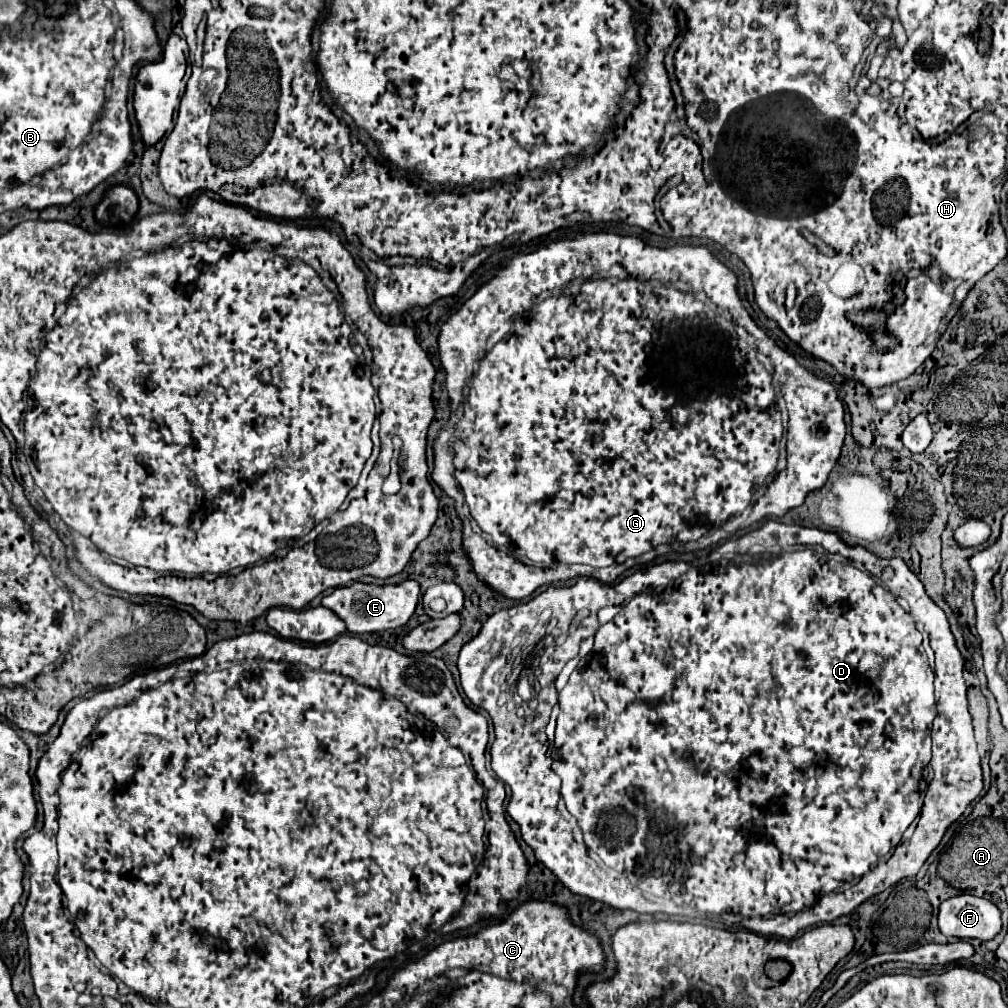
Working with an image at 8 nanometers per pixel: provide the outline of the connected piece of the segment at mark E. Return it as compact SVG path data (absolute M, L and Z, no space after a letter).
M406 579L398 585L374 585L356 581L348 587L338 587L322 597L322 605L338 613L340 619L348 625L348 631L352 633L374 633L400 627L412 617L418 601L420 601L420 585L414 579Z

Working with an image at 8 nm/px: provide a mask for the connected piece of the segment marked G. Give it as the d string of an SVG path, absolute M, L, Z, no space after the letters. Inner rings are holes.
M602 231L602 233L584 233L574 239L557 240L549 244L548 247L539 248L534 253L514 256L510 263L506 263L506 267L500 269L500 273L494 279L484 283L444 323L444 327L440 331L440 337L438 337L438 351L440 351L442 367L446 369L446 389L448 389L448 395L450 395L450 401L452 401L452 411L456 411L462 405L464 391L466 391L468 383L470 383L470 395L464 401L464 417L460 419L460 423L458 423L458 427L454 431L454 451L452 451L450 425L446 429L442 429L438 439L436 439L432 479L446 491L446 495L450 495L456 501L456 511L463 523L463 547L466 549L468 557L472 559L472 567L474 567L476 575L482 577L482 581L486 581L494 591L498 591L498 593L502 593L502 595L506 595L510 599L528 597L534 589L550 583L550 579L574 577L572 569L568 571L566 565L564 565L564 569L556 569L556 571L548 569L548 567L556 567L558 563L584 563L584 565L592 565L592 567L606 567L606 569L594 569L596 575L592 575L592 577L596 577L596 579L600 579L604 583L610 583L620 573L624 573L624 565L616 565L616 563L624 563L628 557L638 557L638 555L658 547L660 543L668 543L672 539L674 541L682 541L682 543L696 541L710 527L718 527L724 521L728 521L730 517L740 515L748 507L754 491L776 469L778 445L780 445L780 439L782 439L782 421L780 421L780 411L778 411L778 407L774 403L774 391L772 391L772 385L770 385L772 379L770 379L770 373L756 359L756 350L757 355L762 354L772 361L775 373L782 372L782 375L788 377L788 395L786 395L788 397L786 399L788 401L788 417L790 417L788 431L786 431L786 459L788 459L788 465L766 487L766 493L754 505L750 505L750 509L746 513L746 519L744 519L746 525L762 521L764 517L782 517L788 509L802 505L810 491L820 489L826 483L828 473L832 471L836 459L840 457L840 449L842 449L842 443L844 443L844 437L846 437L844 407L838 401L838 395L836 395L834 387L828 381L822 381L822 379L814 377L810 371L806 371L804 367L800 367L788 353L784 353L770 337L766 337L756 327L756 323L750 319L748 311L740 305L740 299L738 299L738 293L736 293L736 275L724 263L720 263L706 247L656 249L656 247L650 247L650 245L642 243L635 236L622 236L613 232L609 233L609 231ZM612 265L622 265L626 269L626 273L628 273L628 279L608 277L608 279L596 279L596 281L584 283L584 285L580 285L578 289L572 289L572 291L562 289L570 281L574 281L576 277L606 277L606 273L612 269ZM556 287L562 289L562 291L556 291L546 301L538 303L534 307L534 311L530 311L528 315L518 317L514 321L514 327L512 327L512 317L516 317L516 313L524 313L526 311L524 307L530 307L540 293L554 291ZM734 321L738 325L742 325L756 339L756 347L750 341L750 335L746 335ZM510 327L512 327L510 335L504 337L500 343L496 343L488 351L488 339L498 329L506 329L508 331ZM480 359L482 359L480 371L474 375L474 363L480 361ZM470 513L476 519L476 523L480 525L480 529L484 533L492 535L496 545L508 547L516 557L528 557L532 561L532 565L535 566L534 569L532 567L530 569L518 569L518 563L522 565L522 561L518 561L506 549L496 547L488 535L476 533L471 527Z

